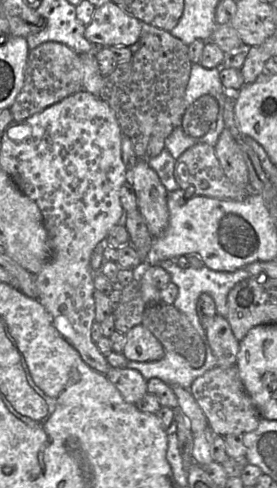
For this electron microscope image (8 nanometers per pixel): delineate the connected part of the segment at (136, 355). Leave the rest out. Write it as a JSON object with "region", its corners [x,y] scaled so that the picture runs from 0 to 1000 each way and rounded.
{"region":[[[516,664],[491,666],[451,686],[455,703],[440,723],[466,740],[538,742],[592,732],[592,711]]]}

